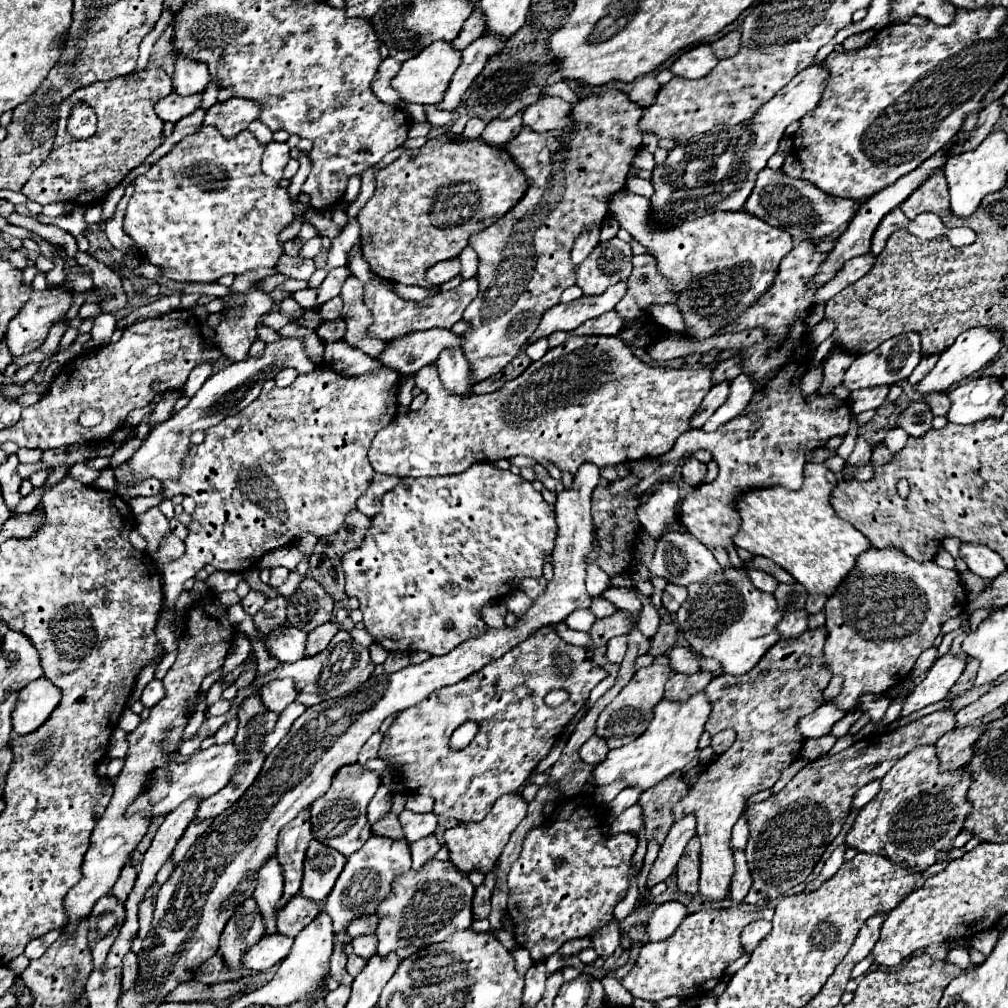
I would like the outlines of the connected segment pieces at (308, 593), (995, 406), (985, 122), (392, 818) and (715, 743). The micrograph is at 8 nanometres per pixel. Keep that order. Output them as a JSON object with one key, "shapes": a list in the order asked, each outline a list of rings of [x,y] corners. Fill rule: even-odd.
{"shapes":[[[[304,576],[288,598],[288,624],[304,632],[334,618],[334,598],[312,576]]],[[[980,376],[960,382],[952,390],[948,390],[946,396],[952,404],[946,416],[954,424],[970,424],[1004,414],[1000,400],[1006,396],[1006,392],[1000,386],[1000,378],[994,376]]],[[[998,98],[996,102],[990,102],[990,104],[978,114],[980,130],[976,130],[976,134],[972,134],[972,142],[968,142],[968,150],[976,148],[976,146],[992,132],[994,124],[996,124],[996,120],[998,120],[998,116],[1000,116],[1000,112],[1002,112],[1002,102],[1000,102],[1000,98]]],[[[386,814],[380,822],[376,822],[376,826],[372,828],[372,834],[386,836],[392,840],[404,840],[404,830],[402,830],[396,814]]],[[[722,730],[722,732],[712,736],[712,744],[710,746],[714,748],[716,754],[722,754],[734,744],[734,740],[736,740],[736,732],[734,730]]]]}

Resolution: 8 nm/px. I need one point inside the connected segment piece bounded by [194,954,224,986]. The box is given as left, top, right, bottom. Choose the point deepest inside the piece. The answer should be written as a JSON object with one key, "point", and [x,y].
{"point":[208,974]}

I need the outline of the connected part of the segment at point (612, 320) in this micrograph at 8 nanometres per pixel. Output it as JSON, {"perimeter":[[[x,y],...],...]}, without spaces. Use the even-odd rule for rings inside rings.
{"perimeter":[[[616,310],[604,312],[598,318],[592,318],[588,322],[584,322],[582,326],[578,326],[572,334],[606,334],[606,336],[614,336],[618,334],[618,330],[624,326],[622,316]]]}

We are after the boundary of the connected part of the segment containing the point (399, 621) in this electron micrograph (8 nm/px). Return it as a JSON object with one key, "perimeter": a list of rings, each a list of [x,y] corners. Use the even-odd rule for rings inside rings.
{"perimeter":[[[472,464],[468,470],[460,474],[450,476],[426,476],[426,478],[400,478],[400,486],[384,494],[382,498],[382,510],[372,518],[372,526],[368,528],[362,546],[348,552],[342,558],[342,568],[346,574],[346,594],[356,596],[360,600],[360,610],[364,614],[364,628],[366,632],[382,644],[390,652],[410,652],[410,650],[424,650],[434,656],[448,654],[452,648],[456,648],[460,642],[482,636],[488,626],[482,620],[482,608],[490,602],[500,601],[512,590],[518,588],[520,580],[528,577],[542,576],[542,566],[550,558],[550,552],[554,548],[556,538],[556,520],[554,520],[554,508],[548,506],[542,500],[542,494],[532,488],[530,482],[526,482],[522,476],[514,476],[510,470],[500,470],[494,464]]]}

